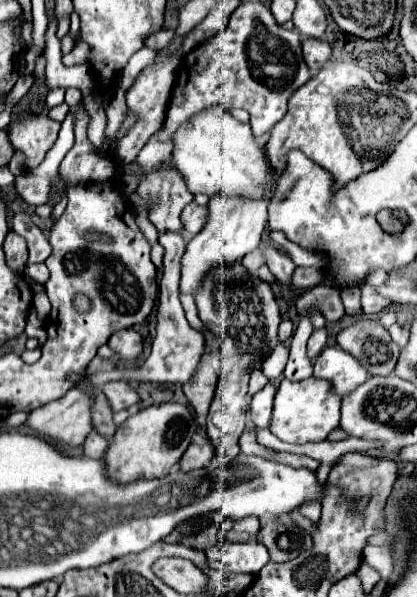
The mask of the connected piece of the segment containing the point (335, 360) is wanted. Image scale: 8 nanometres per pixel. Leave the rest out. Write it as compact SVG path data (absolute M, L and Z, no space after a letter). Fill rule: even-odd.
M326 346L314 360L314 376L330 380L334 392L344 396L360 386L368 378L368 372L340 346Z

